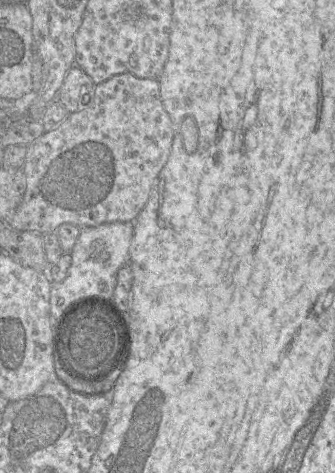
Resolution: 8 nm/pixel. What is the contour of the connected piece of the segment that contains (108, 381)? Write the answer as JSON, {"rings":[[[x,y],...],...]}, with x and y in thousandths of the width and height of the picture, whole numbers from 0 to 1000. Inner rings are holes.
{"rings":[[[167,725],[161,746],[164,797],[203,816],[212,825],[242,833],[322,833],[340,820],[364,780],[340,780],[328,789],[307,791],[281,799],[221,799],[200,780],[197,772],[179,765],[170,753]]]}

